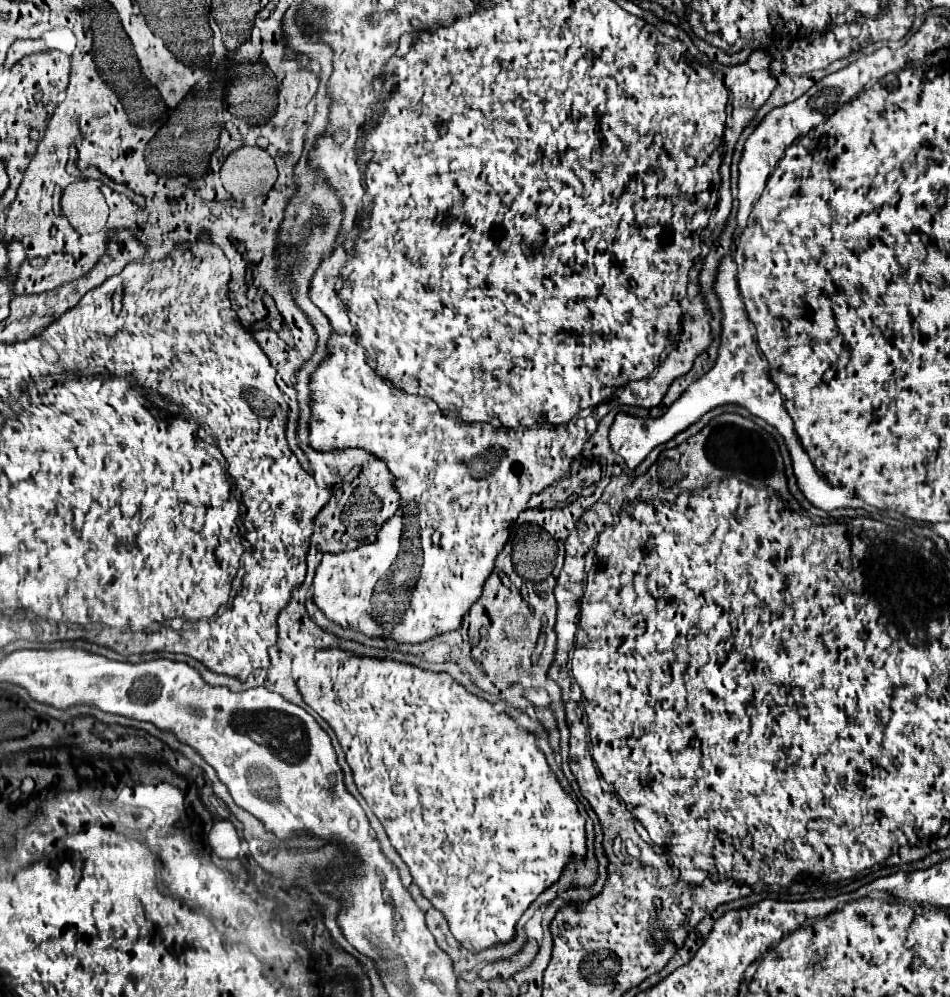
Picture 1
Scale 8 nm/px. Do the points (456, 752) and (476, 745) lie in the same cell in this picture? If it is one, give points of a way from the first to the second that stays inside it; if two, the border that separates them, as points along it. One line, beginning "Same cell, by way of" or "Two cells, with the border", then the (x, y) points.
Same cell, by way of (460, 761)

